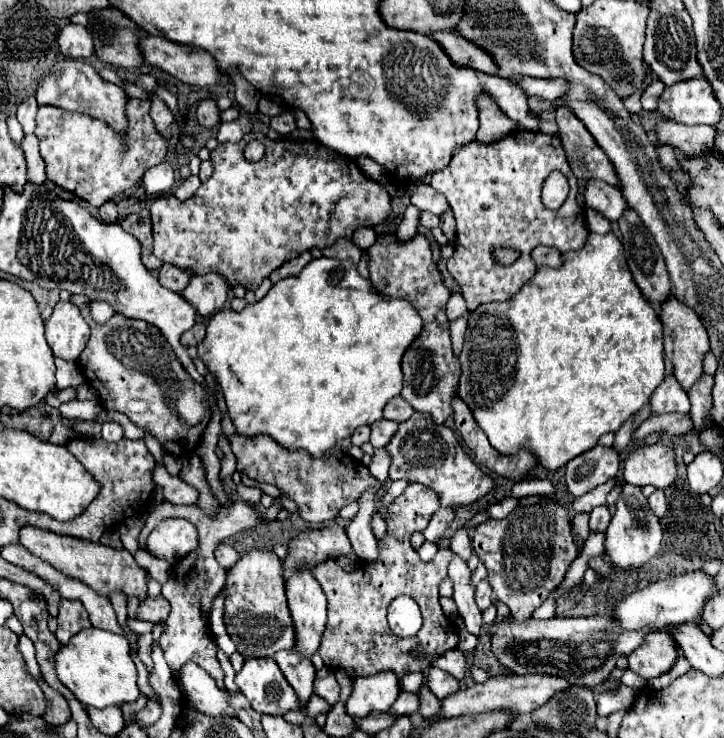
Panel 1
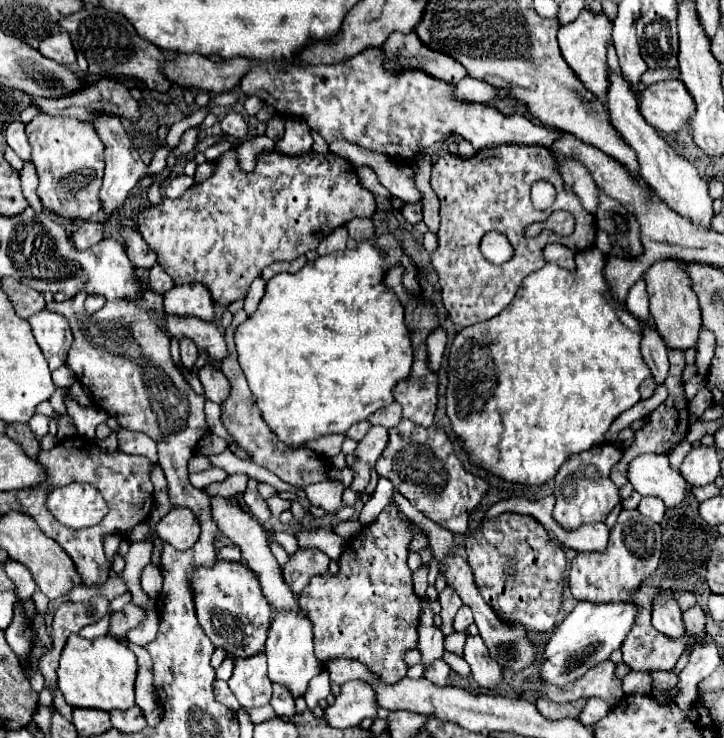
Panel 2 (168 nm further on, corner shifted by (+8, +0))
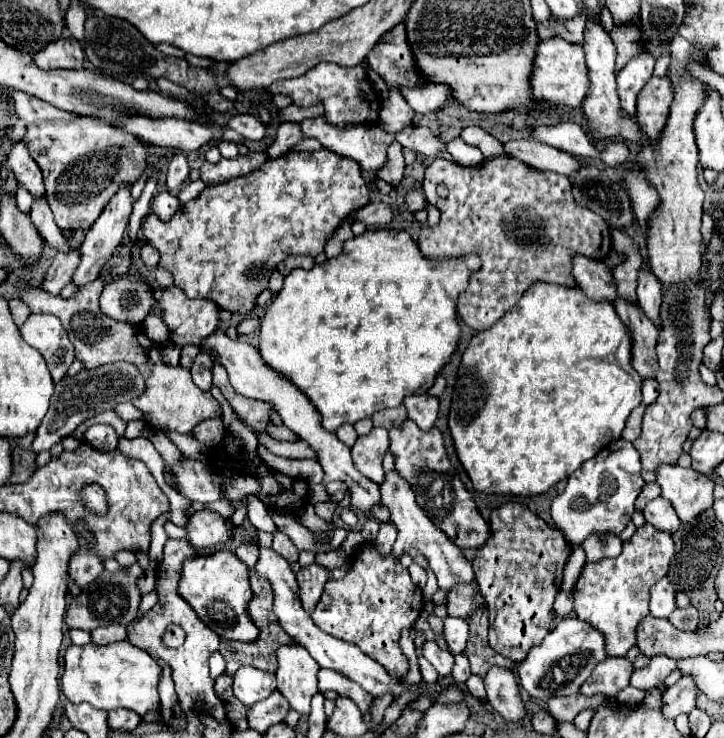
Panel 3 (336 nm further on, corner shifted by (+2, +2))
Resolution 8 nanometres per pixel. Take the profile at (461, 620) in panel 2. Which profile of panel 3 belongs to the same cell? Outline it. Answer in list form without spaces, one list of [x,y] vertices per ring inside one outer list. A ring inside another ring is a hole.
[[[444,618],[444,640],[452,656],[460,654],[466,648],[468,622],[464,622],[464,618]]]

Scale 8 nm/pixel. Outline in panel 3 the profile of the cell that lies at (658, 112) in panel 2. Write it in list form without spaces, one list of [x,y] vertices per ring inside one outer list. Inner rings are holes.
[[[650,78],[636,98],[636,122],[650,138],[658,138],[670,110],[672,86],[668,78]]]

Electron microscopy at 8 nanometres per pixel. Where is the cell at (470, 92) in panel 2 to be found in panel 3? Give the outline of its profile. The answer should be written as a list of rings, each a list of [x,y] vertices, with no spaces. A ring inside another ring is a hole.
[[[424,84],[424,86],[414,86],[414,88],[400,88],[400,90],[404,94],[402,98],[418,114],[436,112],[450,102],[450,90],[438,84]]]

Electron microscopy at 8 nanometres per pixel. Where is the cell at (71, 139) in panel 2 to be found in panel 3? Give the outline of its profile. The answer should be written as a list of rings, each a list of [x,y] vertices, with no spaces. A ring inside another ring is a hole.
[[[85,118],[67,123],[60,121],[30,123],[27,124],[24,142],[28,144],[34,162],[38,162],[42,170],[46,184],[46,200],[60,230],[88,230],[96,222],[98,214],[102,214],[106,202],[110,202],[110,198],[122,186],[132,186],[148,166],[144,144],[138,138],[134,138],[134,134],[126,134],[124,130],[112,128],[96,119]]]

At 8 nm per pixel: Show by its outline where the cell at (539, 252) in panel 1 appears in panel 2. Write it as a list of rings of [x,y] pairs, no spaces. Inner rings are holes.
[[[546,244],[544,248],[544,260],[556,262],[560,268],[574,268],[574,252],[564,248],[562,244]]]

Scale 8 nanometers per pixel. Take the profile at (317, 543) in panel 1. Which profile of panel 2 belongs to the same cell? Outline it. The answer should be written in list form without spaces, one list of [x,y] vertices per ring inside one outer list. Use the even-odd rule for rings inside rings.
[[[298,548],[282,566],[284,582],[294,594],[300,594],[312,576],[328,572],[330,558],[318,548]]]

